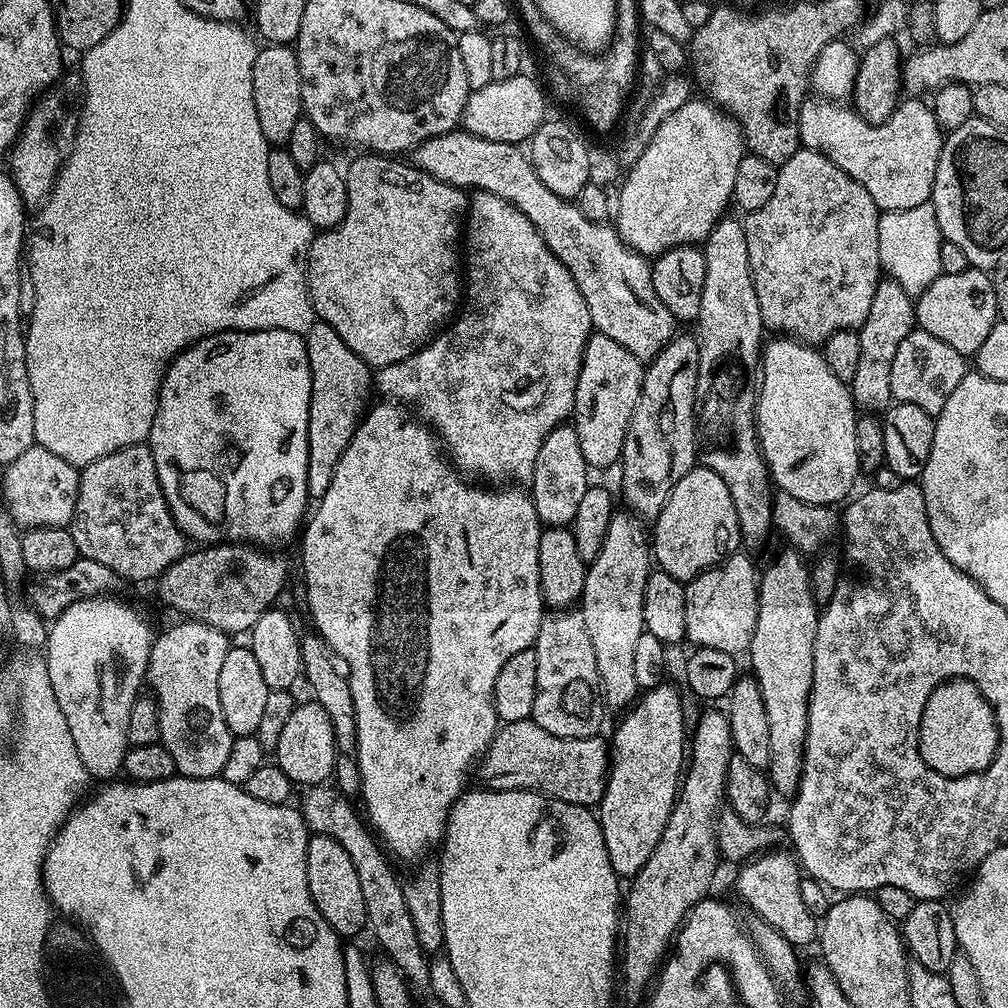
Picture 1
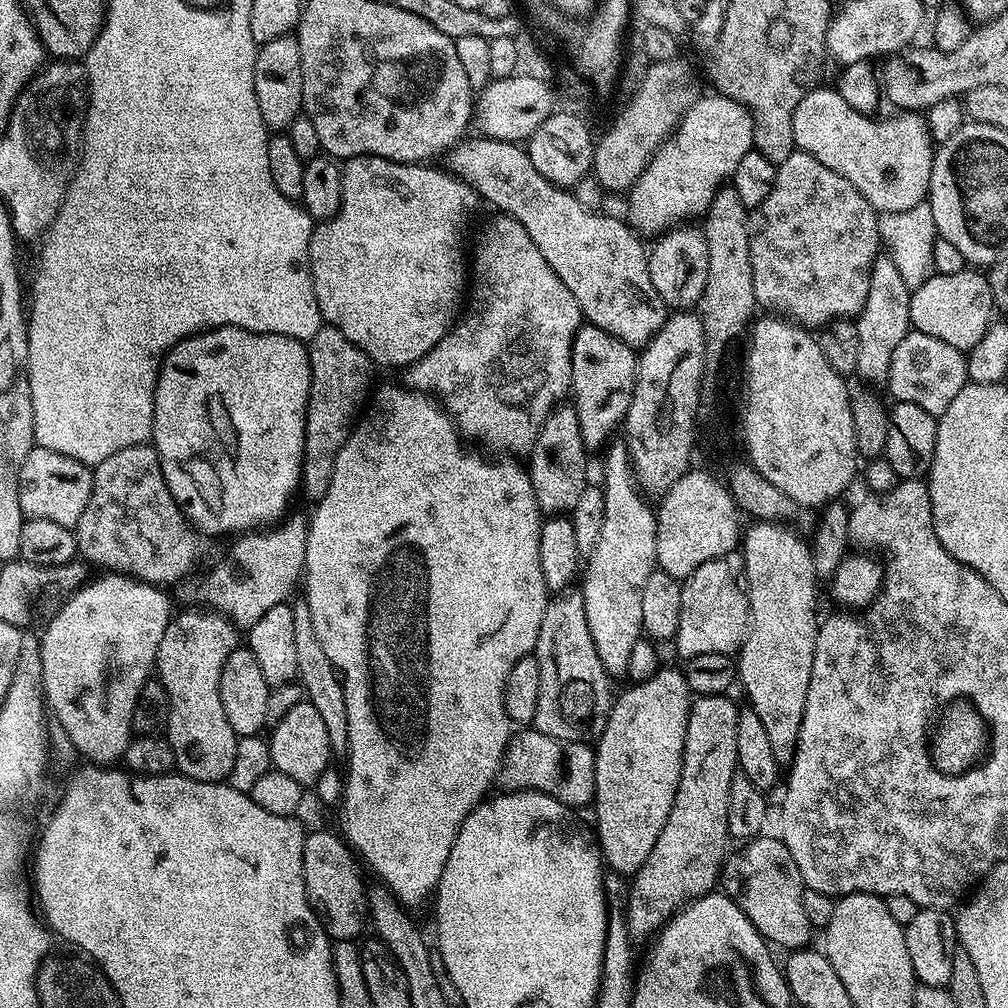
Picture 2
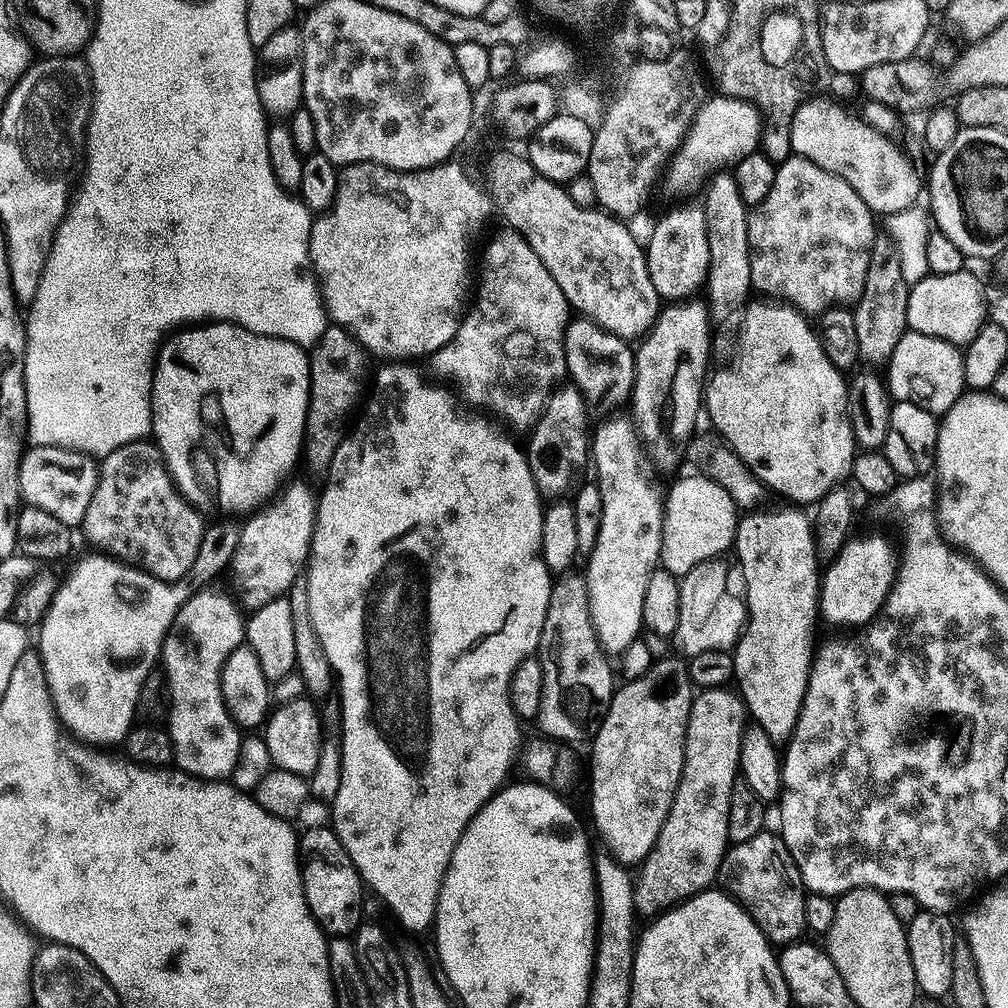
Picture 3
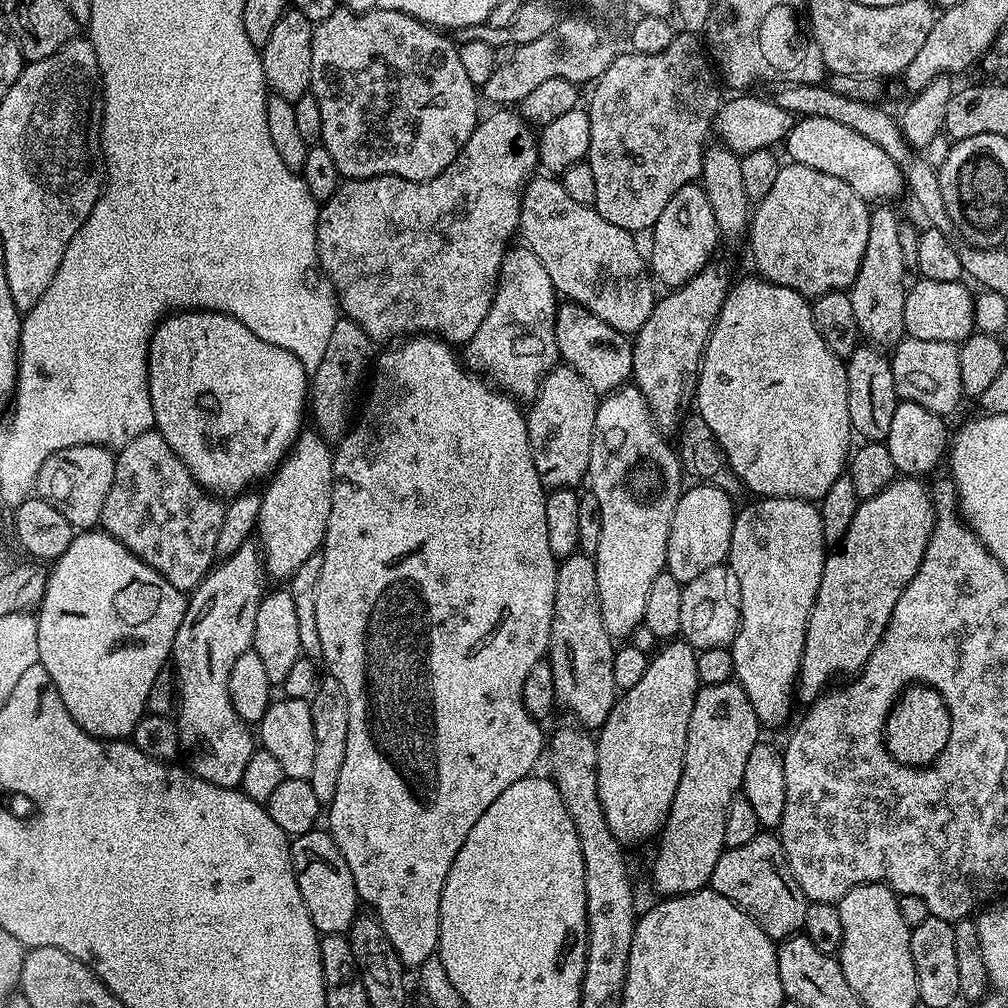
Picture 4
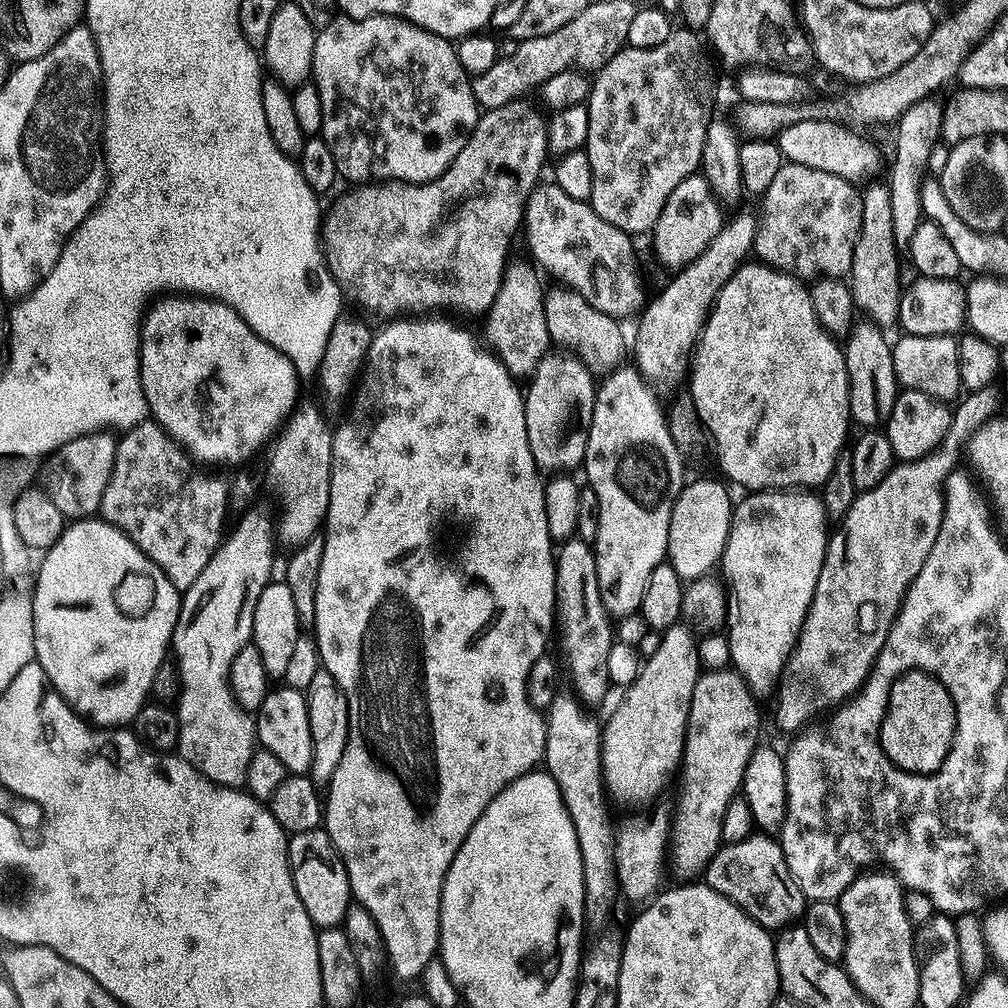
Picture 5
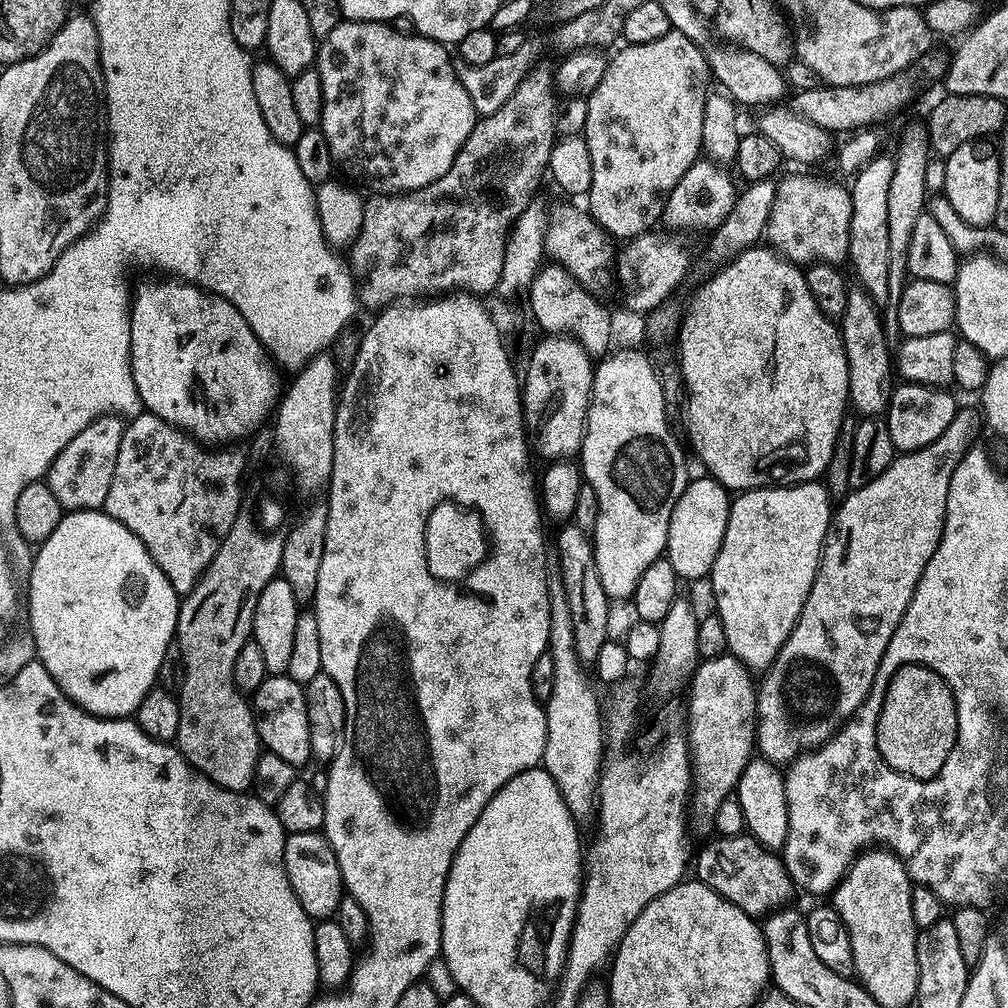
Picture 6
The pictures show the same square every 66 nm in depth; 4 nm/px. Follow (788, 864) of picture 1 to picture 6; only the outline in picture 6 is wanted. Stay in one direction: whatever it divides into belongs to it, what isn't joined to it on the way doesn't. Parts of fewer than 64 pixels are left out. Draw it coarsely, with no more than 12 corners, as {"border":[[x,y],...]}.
{"border":[[747,834],[715,838],[695,879],[764,918],[794,893],[783,859]]}

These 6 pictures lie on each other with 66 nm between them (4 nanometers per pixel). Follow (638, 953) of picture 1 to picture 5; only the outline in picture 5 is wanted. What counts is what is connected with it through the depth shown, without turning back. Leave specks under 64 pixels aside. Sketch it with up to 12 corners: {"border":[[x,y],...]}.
{"border":[[731,667],[694,686],[670,862],[696,878],[761,743]]}

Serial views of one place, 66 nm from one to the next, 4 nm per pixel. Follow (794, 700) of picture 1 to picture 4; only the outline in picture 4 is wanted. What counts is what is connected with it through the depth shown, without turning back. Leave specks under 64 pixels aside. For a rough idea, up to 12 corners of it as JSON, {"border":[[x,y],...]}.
{"border":[[820,509],[735,513],[727,567],[736,683],[765,729],[788,720],[822,582]]}

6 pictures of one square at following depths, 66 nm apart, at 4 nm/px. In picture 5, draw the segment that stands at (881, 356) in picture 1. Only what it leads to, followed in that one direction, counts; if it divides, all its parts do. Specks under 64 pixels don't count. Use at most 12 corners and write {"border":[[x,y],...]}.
{"border":[[887,183],[863,189],[850,273],[867,319],[895,329],[902,283]]}

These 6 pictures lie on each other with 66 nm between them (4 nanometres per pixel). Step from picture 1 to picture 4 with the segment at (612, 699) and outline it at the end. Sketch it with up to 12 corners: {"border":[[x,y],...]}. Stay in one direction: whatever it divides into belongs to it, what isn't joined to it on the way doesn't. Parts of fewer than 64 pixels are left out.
{"border":[[635,383],[597,403],[587,487],[609,636],[665,571],[680,460]]}

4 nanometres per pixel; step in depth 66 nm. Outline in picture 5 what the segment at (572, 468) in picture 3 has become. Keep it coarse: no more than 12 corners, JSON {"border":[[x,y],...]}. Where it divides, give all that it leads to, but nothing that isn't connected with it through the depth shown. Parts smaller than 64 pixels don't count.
{"border":[[552,350],[524,392],[526,438],[544,474],[584,463],[598,384]]}

